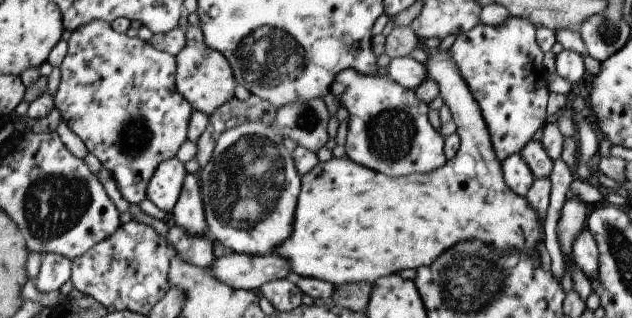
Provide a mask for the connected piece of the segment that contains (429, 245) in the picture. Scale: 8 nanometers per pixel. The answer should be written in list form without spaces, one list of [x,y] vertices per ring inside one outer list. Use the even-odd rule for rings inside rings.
[[[430,50],[426,73],[437,83],[438,96],[448,106],[455,123],[454,133],[459,137],[459,148],[454,157],[431,172],[402,177],[386,177],[354,163],[348,157],[316,162],[308,173],[300,176],[302,185],[294,209],[294,231],[286,243],[282,242],[273,250],[273,253],[287,259],[292,274],[319,279],[333,286],[360,282],[372,284],[378,278],[402,269],[416,269],[420,265],[428,267],[444,249],[466,239],[478,239],[499,252],[515,250],[538,255],[535,247],[543,241],[539,215],[525,196],[514,193],[504,183],[501,162],[495,156],[478,104],[446,53],[448,51]]]

